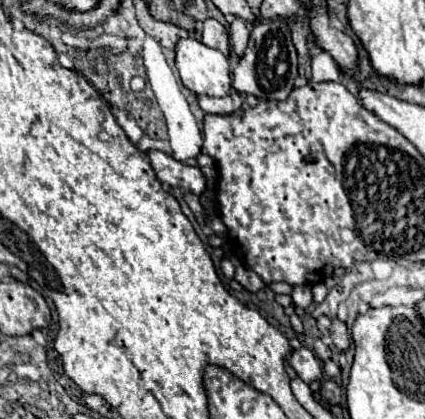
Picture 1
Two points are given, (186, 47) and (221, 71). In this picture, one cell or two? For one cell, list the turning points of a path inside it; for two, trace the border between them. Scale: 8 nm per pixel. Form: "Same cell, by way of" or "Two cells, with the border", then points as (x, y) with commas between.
Same cell, by way of (204, 61)

